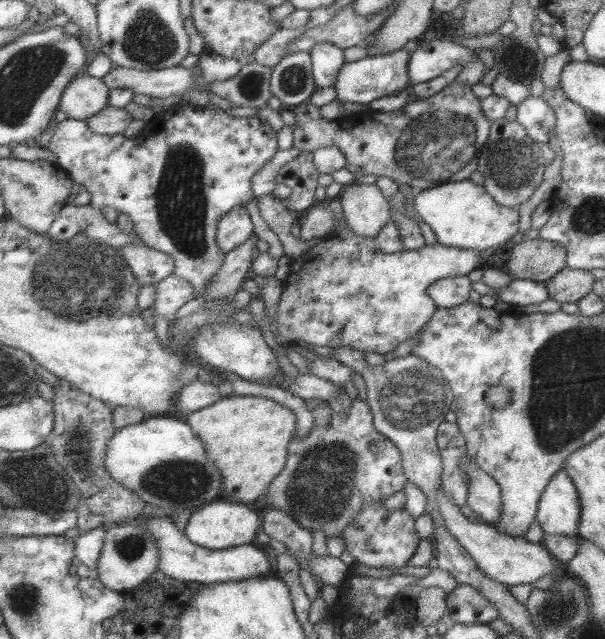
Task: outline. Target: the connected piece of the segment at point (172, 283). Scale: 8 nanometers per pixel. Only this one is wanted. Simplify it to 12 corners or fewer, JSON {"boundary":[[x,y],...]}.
{"boundary":[[173,274],[156,283],[154,315],[170,323],[193,298],[187,280]]}

